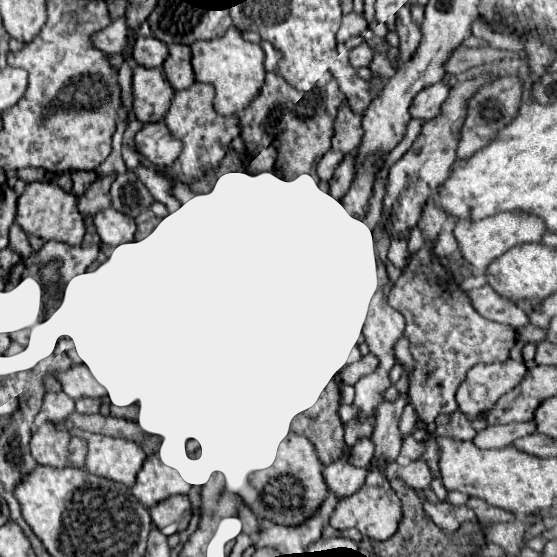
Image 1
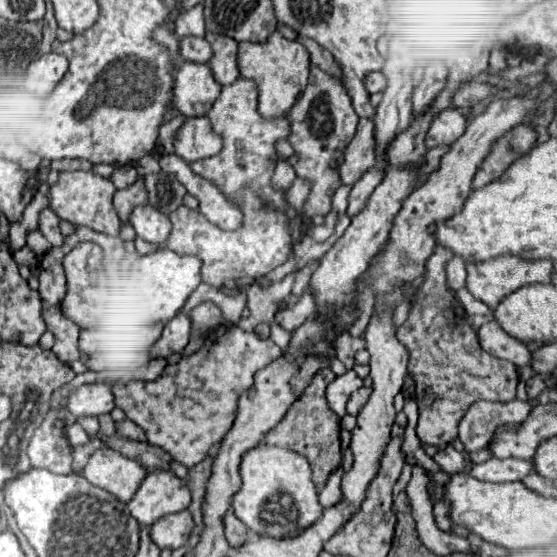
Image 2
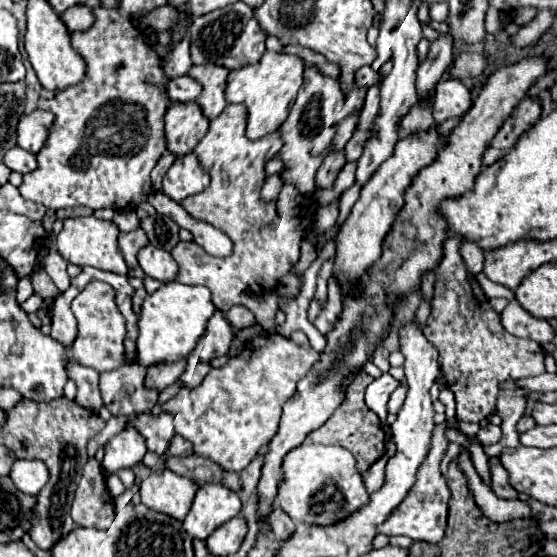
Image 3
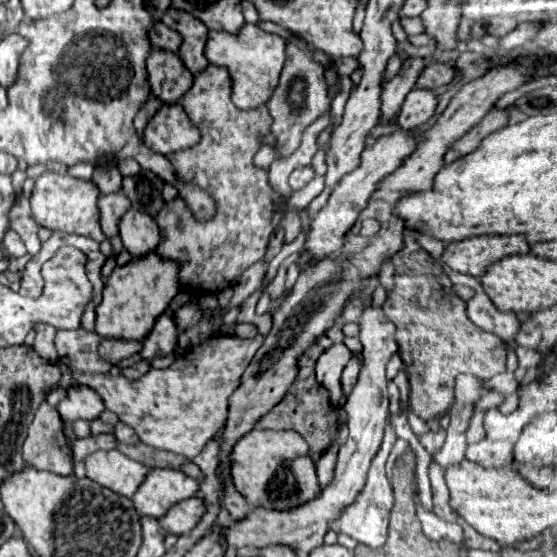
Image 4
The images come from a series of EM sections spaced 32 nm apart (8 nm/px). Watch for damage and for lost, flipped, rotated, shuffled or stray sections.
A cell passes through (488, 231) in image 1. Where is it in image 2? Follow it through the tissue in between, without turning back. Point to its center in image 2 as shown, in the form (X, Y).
(492, 282)

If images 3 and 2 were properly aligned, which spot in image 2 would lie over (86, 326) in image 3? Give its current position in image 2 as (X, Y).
(74, 284)

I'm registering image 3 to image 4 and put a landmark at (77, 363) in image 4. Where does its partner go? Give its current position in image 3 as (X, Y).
(122, 407)

